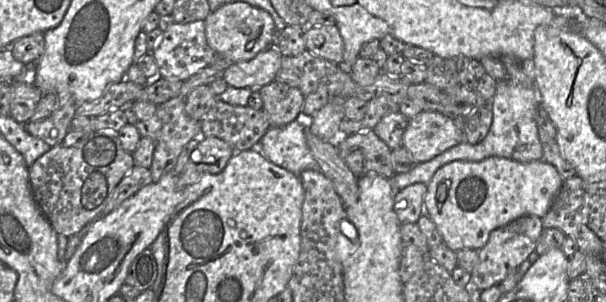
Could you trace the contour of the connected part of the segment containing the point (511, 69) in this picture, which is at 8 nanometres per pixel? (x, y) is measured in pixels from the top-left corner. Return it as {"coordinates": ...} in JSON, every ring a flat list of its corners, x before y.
{"coordinates":[[501,59,506,67,507,77,497,81,495,94,491,99,493,113,492,124,486,137,478,144,472,145,466,141,451,147,433,159,418,163,406,173,395,173,390,179,397,190,401,190,414,183,428,184,435,172,453,161,478,162,488,157,503,157,527,163,542,160,542,143,539,140,536,124,536,108,540,103,540,96,534,85,534,67,532,59,517,61,514,59]]}

